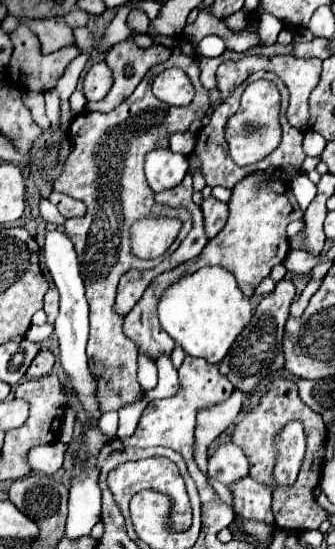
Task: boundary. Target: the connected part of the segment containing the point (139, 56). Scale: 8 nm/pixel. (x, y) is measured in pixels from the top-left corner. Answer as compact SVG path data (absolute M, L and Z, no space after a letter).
M122 40L106 52L106 64L114 74L114 86L108 96L100 102L88 102L88 110L110 112L122 100L126 100L134 88L140 84L144 74L160 62L166 62L170 56L170 48L162 44L152 44L148 48L140 48L134 40Z

